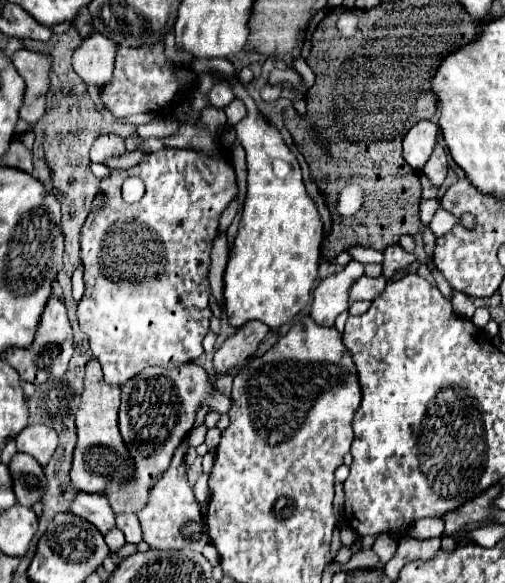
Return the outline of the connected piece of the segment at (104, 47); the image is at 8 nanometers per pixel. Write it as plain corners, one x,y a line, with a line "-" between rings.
93,32
73,54
73,68
85,84
107,86
111,82
111,72
117,56
117,44
109,38

